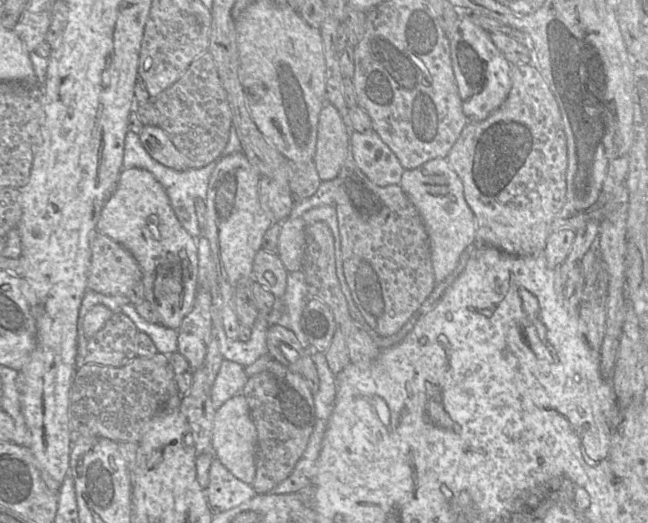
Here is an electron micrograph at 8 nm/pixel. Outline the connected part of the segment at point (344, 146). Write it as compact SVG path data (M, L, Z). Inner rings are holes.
M326 102L318 120L314 161L321 181L336 178L347 157L350 130L334 105Z

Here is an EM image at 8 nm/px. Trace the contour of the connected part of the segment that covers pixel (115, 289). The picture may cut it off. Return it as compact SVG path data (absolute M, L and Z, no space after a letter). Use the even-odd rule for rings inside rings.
M98 230L91 234L90 248L87 290L107 296L126 297L131 287L142 279L142 271L135 258Z

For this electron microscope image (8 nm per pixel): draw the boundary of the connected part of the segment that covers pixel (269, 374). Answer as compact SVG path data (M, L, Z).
M271 359L262 372L248 379L242 395L246 398L258 435L255 457L256 474L251 485L257 494L267 494L292 473L307 447L316 421L314 396L301 374L290 371L274 359Z

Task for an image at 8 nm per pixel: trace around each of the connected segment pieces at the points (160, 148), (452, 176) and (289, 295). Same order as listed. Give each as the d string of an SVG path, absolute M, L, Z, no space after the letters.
M143 126L139 138L148 154L160 164L178 171L188 169L186 158L160 126Z
M444 158L432 159L420 167L404 170L399 183L410 201L418 210L429 237L431 263L436 284L449 276L458 265L461 254L464 253L476 239L475 216L464 197L463 183L457 173Z
M302 270L288 272L287 287L282 297L284 313L277 324L293 331L305 349L309 349L311 344L301 328L300 319L306 305L307 294L307 285Z

